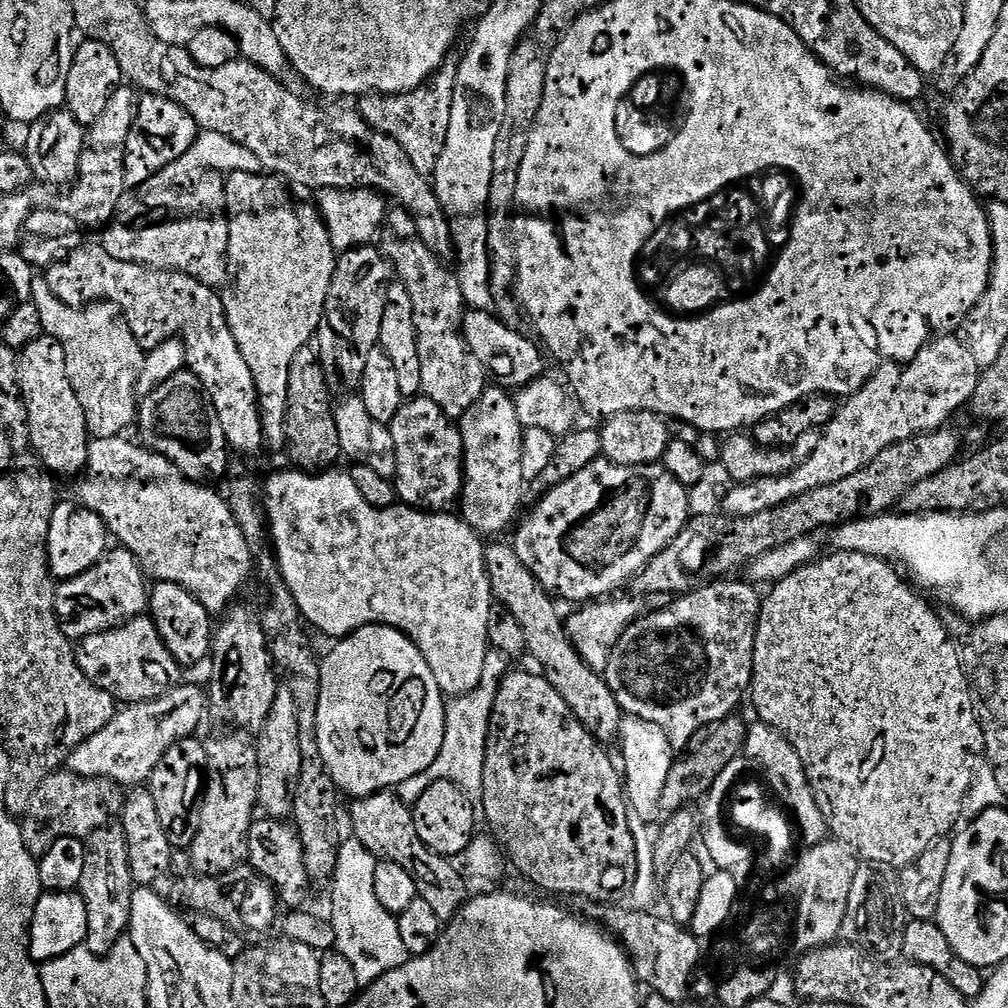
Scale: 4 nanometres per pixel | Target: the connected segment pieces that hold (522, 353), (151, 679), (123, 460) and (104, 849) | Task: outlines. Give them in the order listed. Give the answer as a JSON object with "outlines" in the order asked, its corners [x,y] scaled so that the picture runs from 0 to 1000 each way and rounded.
{"outlines":[[[[488,312],[461,313],[458,328],[464,346],[480,365],[481,374],[488,376],[489,373],[498,384],[515,387],[527,377],[537,376],[541,372],[540,357],[536,354],[537,342],[527,332],[519,333],[518,330],[503,325],[498,318],[491,317]]],[[[146,610],[127,615],[116,623],[84,631],[74,640],[73,648],[76,661],[88,677],[123,700],[155,694],[180,674],[180,660],[165,645],[155,618]]],[[[114,433],[113,435],[105,435],[104,437],[92,436],[87,441],[87,463],[82,469],[81,475],[83,475],[83,477],[79,480],[78,499],[82,501],[82,503],[89,505],[93,510],[99,512],[99,517],[103,520],[104,525],[106,525],[110,531],[112,528],[112,530],[119,535],[116,536],[118,543],[124,544],[132,555],[135,556],[139,563],[142,564],[152,576],[181,581],[207,609],[221,609],[225,607],[235,592],[237,592],[234,590],[241,585],[242,578],[244,578],[246,574],[248,576],[251,574],[252,557],[250,547],[247,546],[246,536],[240,530],[240,526],[236,522],[236,518],[232,514],[228,502],[222,497],[221,491],[219,491],[215,485],[214,488],[210,485],[213,483],[191,480],[190,477],[186,476],[170,458],[158,452],[156,448],[149,448],[146,444],[135,438],[130,440],[127,435],[123,433]]],[[[122,820],[99,821],[86,830],[83,842],[85,859],[81,863],[77,888],[85,899],[87,926],[81,938],[96,946],[106,946],[113,942],[118,933],[124,932],[133,884],[133,874],[127,855],[127,836],[124,835]]]]}

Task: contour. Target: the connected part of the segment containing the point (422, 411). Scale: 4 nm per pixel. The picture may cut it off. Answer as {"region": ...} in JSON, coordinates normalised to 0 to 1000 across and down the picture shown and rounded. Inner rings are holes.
{"region":[[[418,391],[412,395],[402,396],[401,402],[391,411],[387,428],[391,435],[393,451],[392,487],[398,501],[416,504],[418,508],[439,509],[453,499],[460,483],[460,431],[438,406],[431,403],[424,393]]]}

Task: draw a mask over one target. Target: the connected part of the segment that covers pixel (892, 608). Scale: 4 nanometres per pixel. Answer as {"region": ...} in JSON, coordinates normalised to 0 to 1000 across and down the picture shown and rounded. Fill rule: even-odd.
{"region":[[[826,547],[824,551],[818,551],[800,563],[793,563],[769,580],[763,586],[766,588],[756,595],[746,646],[744,698],[746,694],[754,709],[751,710],[753,717],[762,718],[769,726],[774,726],[792,748],[810,798],[821,816],[822,826],[854,854],[865,859],[892,863],[910,853],[919,839],[931,831],[940,829],[949,820],[948,813],[953,813],[956,790],[964,780],[965,767],[970,761],[968,749],[976,746],[976,733],[966,708],[964,689],[956,671],[956,661],[952,658],[952,648],[942,634],[938,619],[937,623],[936,617],[893,576],[892,569],[884,563],[886,561],[880,555],[846,548]]]}

